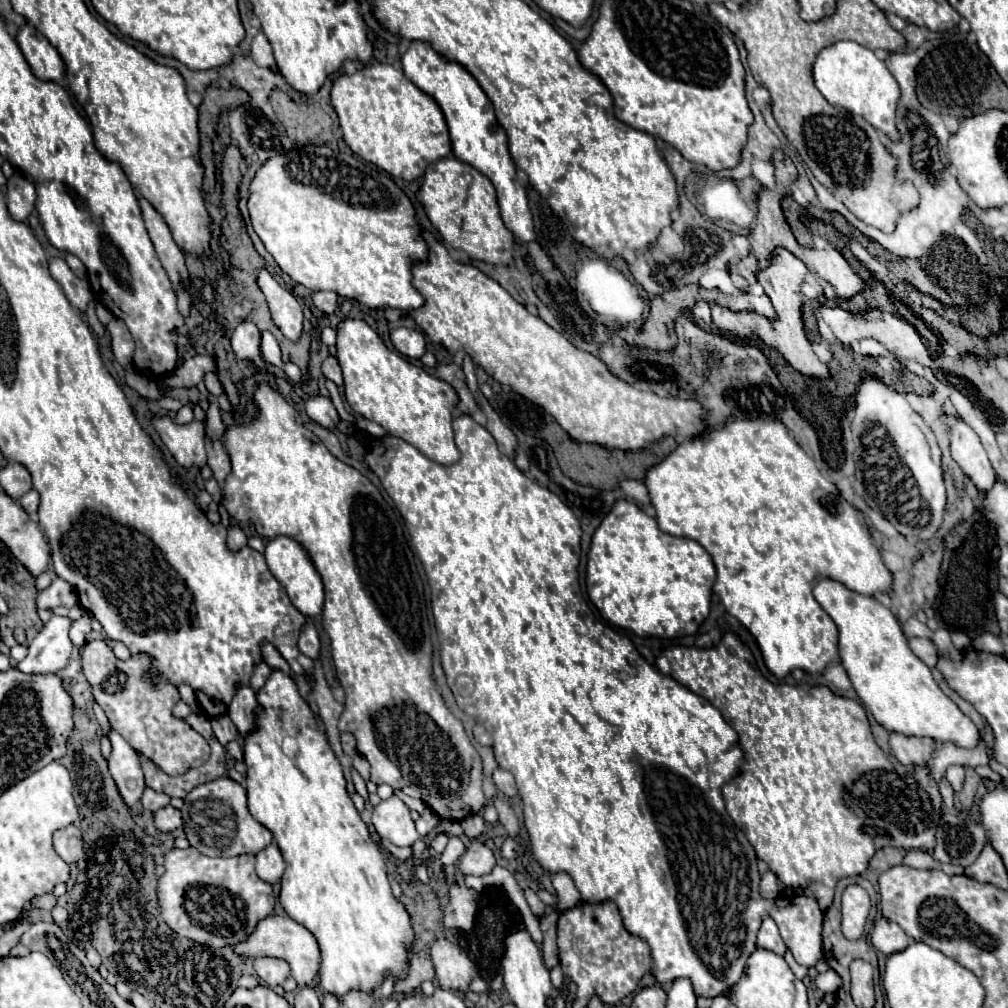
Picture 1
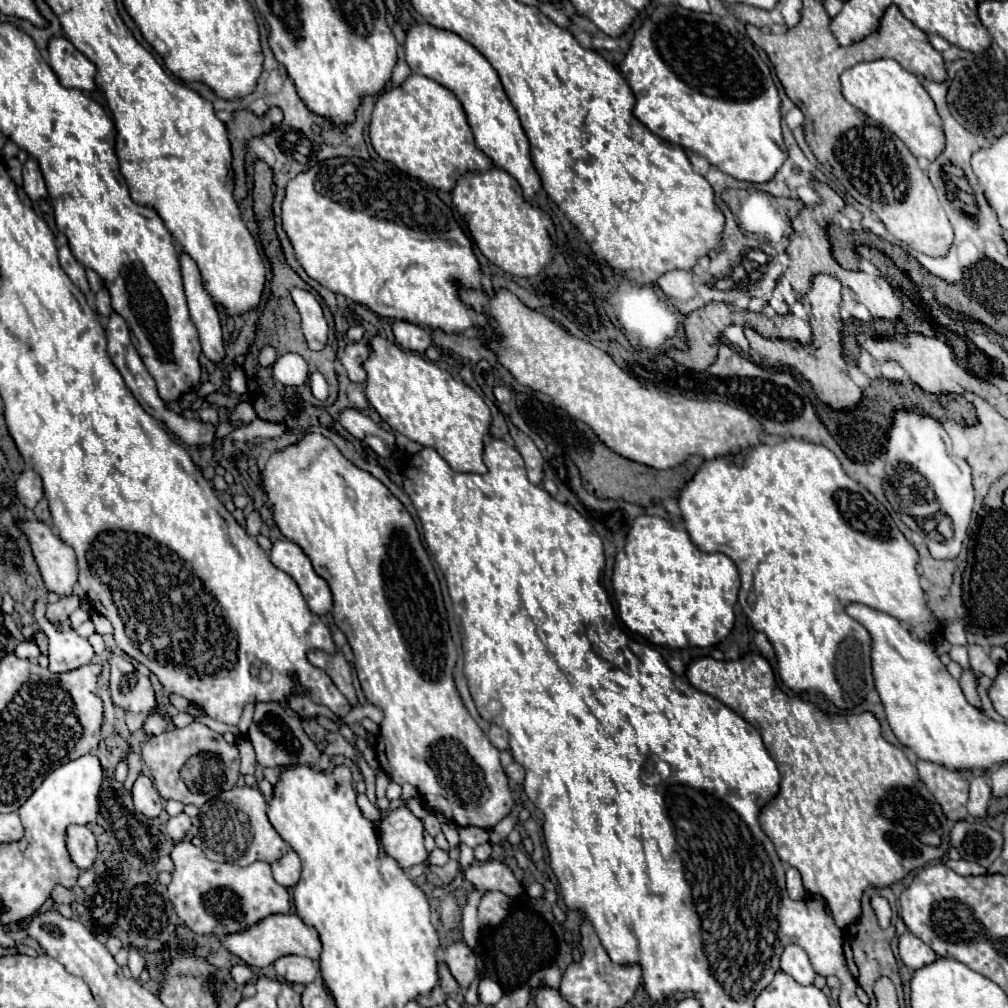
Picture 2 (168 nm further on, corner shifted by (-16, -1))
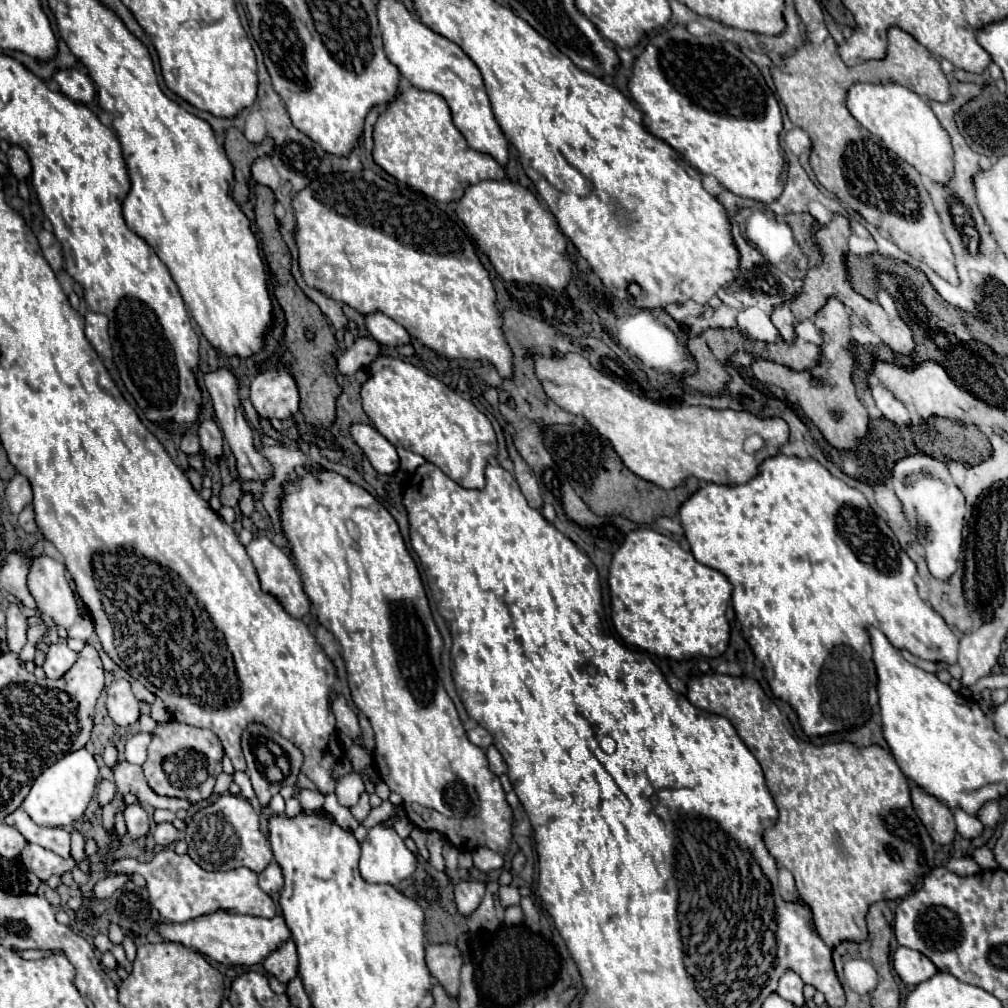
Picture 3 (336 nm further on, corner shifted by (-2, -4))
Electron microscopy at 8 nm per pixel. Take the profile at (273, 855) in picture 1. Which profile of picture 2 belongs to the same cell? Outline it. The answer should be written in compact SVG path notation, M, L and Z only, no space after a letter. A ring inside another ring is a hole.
M288 850L280 860L272 864L272 874L278 884L284 888L292 888L300 878L300 858L294 850Z

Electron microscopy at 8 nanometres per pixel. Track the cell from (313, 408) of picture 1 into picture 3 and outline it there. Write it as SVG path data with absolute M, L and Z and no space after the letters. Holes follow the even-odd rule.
M352 425L350 433L378 473L392 475L398 471L400 457L396 453L396 447L386 437L382 437L374 427Z

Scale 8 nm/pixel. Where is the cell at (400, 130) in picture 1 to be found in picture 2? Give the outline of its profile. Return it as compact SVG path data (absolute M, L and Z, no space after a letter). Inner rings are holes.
M410 74L400 86L378 94L368 136L382 160L444 192L450 192L466 170L484 172L492 168L490 158L474 146L474 136L458 98L448 88L420 74Z

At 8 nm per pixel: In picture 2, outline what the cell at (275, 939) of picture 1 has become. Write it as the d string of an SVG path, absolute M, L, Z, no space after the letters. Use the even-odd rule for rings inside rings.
M272 914L272 916L264 918L260 924L248 928L236 936L226 936L224 946L232 954L240 956L248 966L256 966L256 968L270 966L272 962L276 962L278 958L288 956L288 954L306 956L310 960L320 960L320 954L322 954L322 942L320 942L316 928L304 924L298 914Z

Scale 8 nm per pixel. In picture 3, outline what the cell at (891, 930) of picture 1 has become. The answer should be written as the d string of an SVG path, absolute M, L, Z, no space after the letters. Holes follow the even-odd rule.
M898 947L894 953L894 969L908 987L916 987L938 973L936 965L928 957L908 947Z

